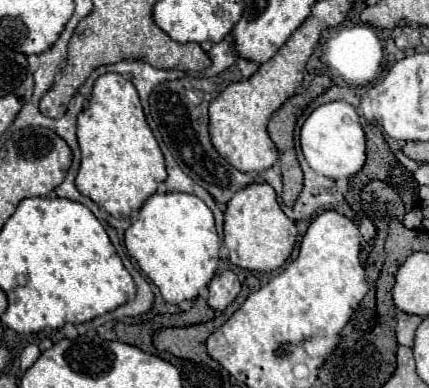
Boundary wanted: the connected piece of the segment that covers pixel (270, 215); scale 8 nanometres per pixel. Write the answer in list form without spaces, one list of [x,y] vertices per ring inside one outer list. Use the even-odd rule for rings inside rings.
[[[253,182],[239,190],[227,204],[225,210],[225,246],[229,250],[229,260],[247,270],[273,272],[285,264],[297,242],[295,222],[285,216],[277,202],[275,190],[267,182]]]

